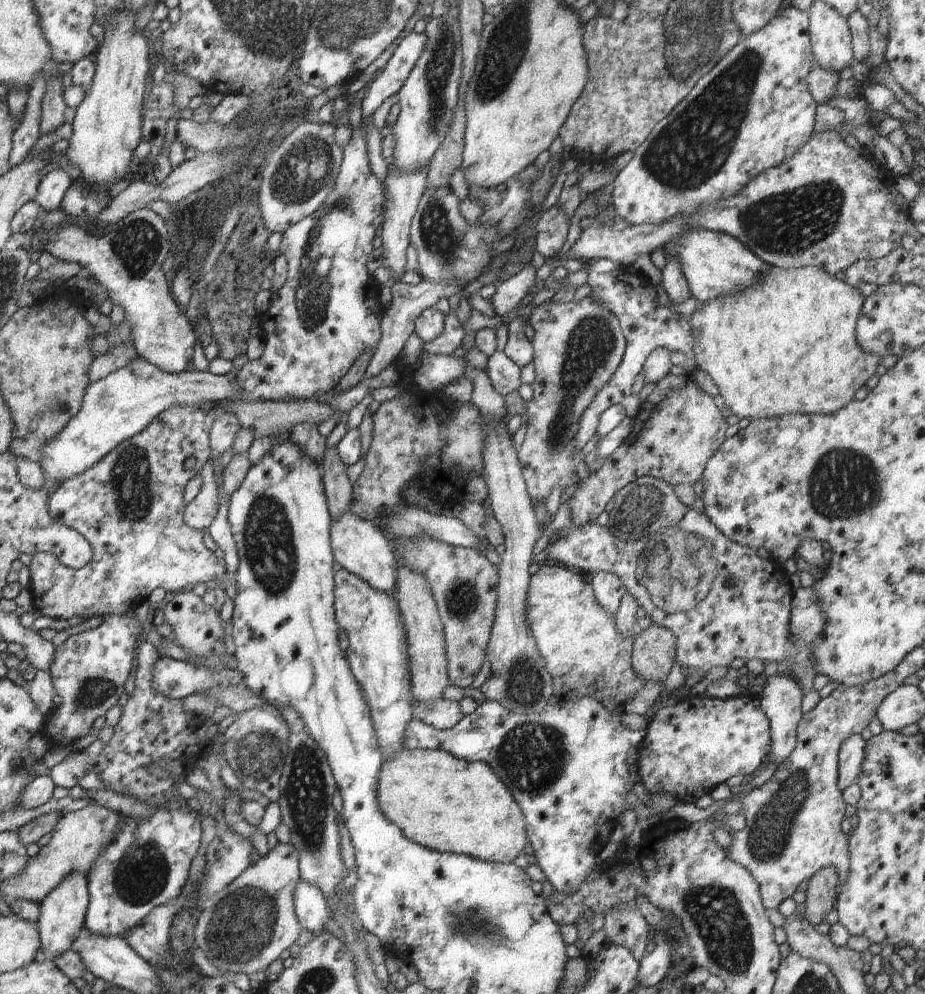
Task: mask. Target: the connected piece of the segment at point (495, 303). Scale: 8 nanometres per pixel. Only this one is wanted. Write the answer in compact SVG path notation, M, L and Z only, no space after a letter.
M528 265L509 279L496 282L496 285L497 291L489 301L495 314L504 317L512 312L528 293L535 291L540 283L534 267Z

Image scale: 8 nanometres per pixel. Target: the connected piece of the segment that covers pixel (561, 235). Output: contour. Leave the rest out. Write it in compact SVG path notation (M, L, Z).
M556 205L550 207L537 223L535 250L547 260L558 256L566 242L570 223L571 221L563 210L560 210Z

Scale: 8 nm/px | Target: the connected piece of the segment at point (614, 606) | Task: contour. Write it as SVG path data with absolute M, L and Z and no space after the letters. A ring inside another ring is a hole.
M599 572L589 576L598 604L613 617L618 612L622 597L627 593L621 578L614 573Z

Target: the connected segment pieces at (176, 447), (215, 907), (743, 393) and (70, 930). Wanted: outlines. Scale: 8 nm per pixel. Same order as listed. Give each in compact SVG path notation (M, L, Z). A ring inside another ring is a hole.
M196 405L171 406L156 416L142 432L118 444L86 472L65 480L49 496L47 509L52 520L82 535L91 544L93 557L79 569L64 566L52 553L39 552L32 557L29 564L30 590L34 608L40 610L41 616L60 620L80 616L85 620L94 616L117 615L135 610L141 602L148 600L155 588L177 593L191 589L192 584L206 584L208 580L216 580L227 598L234 600L237 595L236 575L231 575L223 559L217 558L204 545L203 532L190 528L183 519L186 505L184 487L211 458L209 432L214 417L214 412L202 412ZM188 458L194 458L191 469L184 465Z
M277 843L274 848L269 849L269 853L264 857L256 857L252 864L246 867L246 870L242 874L238 875L230 884L227 884L222 890L219 890L214 896L211 896L204 902L201 907L201 912L199 914L199 919L197 920L197 925L195 926L195 946L198 946L200 950L203 950L204 956L220 970L224 972L235 972L240 974L252 974L252 972L260 972L260 970L265 970L269 964L272 964L286 948L290 948L292 944L297 942L297 938L301 933L301 926L298 917L295 913L295 900L293 894L295 893L296 885L301 880L299 875L299 854L298 851L292 846L292 843L282 844Z
M817 266L800 267L797 269L786 269L772 267L767 273L761 276L760 280L753 282L748 288L725 294L724 296L713 298L702 303L694 313L688 316L688 322L695 338L692 350L694 364L698 369L710 374L714 384L718 386L719 393L725 400L725 406L732 410L733 414L742 418L765 419L798 413L805 414L828 414L844 408L850 401L854 400L854 394L862 388L874 376L876 368L880 364L882 357L864 352L858 346L855 339L855 328L865 296L857 287L851 287L844 281L832 276L823 268Z
M72 871L50 891L39 907L37 923L41 948L48 960L70 949L77 932L85 926L85 916L89 903L88 879L78 871Z

